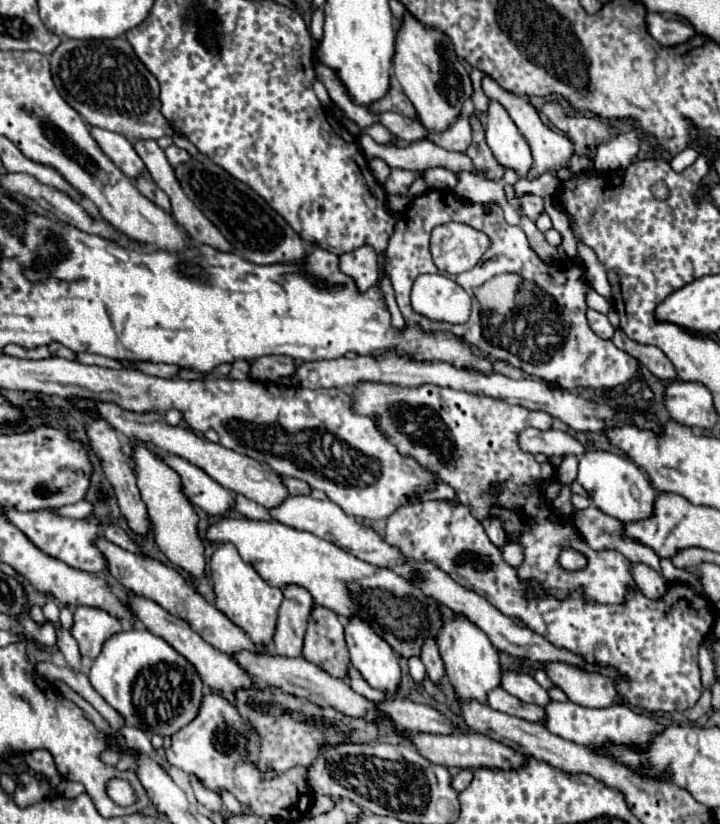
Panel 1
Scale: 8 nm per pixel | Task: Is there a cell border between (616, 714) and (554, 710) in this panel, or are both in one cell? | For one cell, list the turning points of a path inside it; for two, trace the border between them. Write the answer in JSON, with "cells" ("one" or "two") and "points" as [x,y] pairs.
{"cells":"one","points":[[570,732]]}

